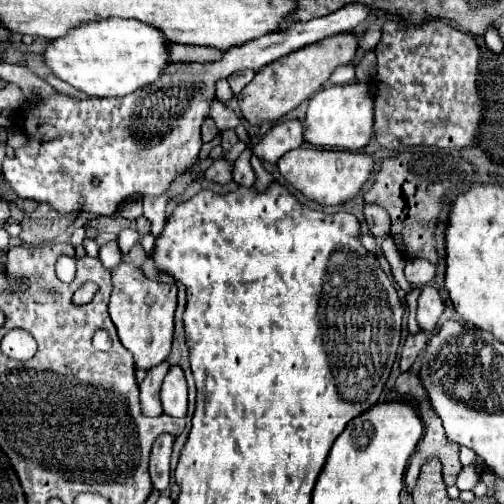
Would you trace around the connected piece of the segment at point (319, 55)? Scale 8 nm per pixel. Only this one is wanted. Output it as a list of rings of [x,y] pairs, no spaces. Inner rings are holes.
[[[338,33],[322,43],[306,45],[274,63],[262,67],[256,77],[238,93],[238,105],[242,109],[244,119],[258,127],[262,123],[274,123],[288,111],[296,109],[300,103],[308,101],[316,91],[324,87],[330,79],[332,71],[340,65],[348,65],[358,49],[358,37],[352,33]]]

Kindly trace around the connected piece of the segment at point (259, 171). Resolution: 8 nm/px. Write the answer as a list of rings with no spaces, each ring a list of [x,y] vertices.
[[[252,157],[252,169],[254,169],[254,173],[256,173],[256,183],[254,183],[254,189],[256,191],[266,191],[270,185],[272,185],[272,175],[262,167],[262,163],[260,163],[260,159],[258,157]]]

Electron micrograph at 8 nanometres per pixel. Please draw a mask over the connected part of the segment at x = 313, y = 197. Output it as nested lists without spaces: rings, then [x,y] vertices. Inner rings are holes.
[[[292,149],[278,161],[278,171],[282,177],[298,189],[306,199],[320,205],[342,205],[356,197],[366,179],[372,173],[372,157],[366,153],[348,151],[324,151],[324,149]]]

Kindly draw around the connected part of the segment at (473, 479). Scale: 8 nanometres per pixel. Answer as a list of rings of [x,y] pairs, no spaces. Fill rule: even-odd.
[[[462,467],[460,469],[462,473],[458,475],[458,479],[456,479],[456,487],[462,491],[462,489],[472,489],[478,481],[480,481],[480,477],[478,477],[478,473],[476,473],[476,469],[474,467]]]

